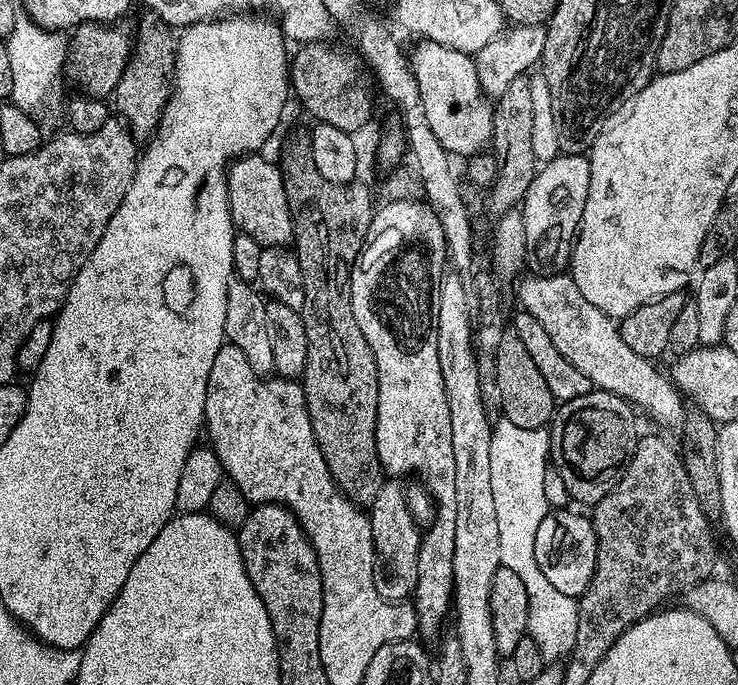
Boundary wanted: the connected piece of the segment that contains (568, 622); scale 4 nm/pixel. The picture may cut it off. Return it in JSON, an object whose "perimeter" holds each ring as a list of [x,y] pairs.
{"perimeter":[[[494,484],[494,511],[498,514],[498,550],[503,567],[514,570],[518,578],[526,586],[526,598],[530,598],[530,618],[528,619],[528,636],[542,650],[545,662],[560,662],[572,651],[578,638],[577,597],[561,594],[550,583],[546,574],[542,574],[538,566],[538,558],[534,556],[534,538],[538,538],[538,526],[542,526],[542,518],[550,511],[548,503],[542,502],[540,494],[524,496],[524,498],[508,498],[500,496],[502,486]]]}

